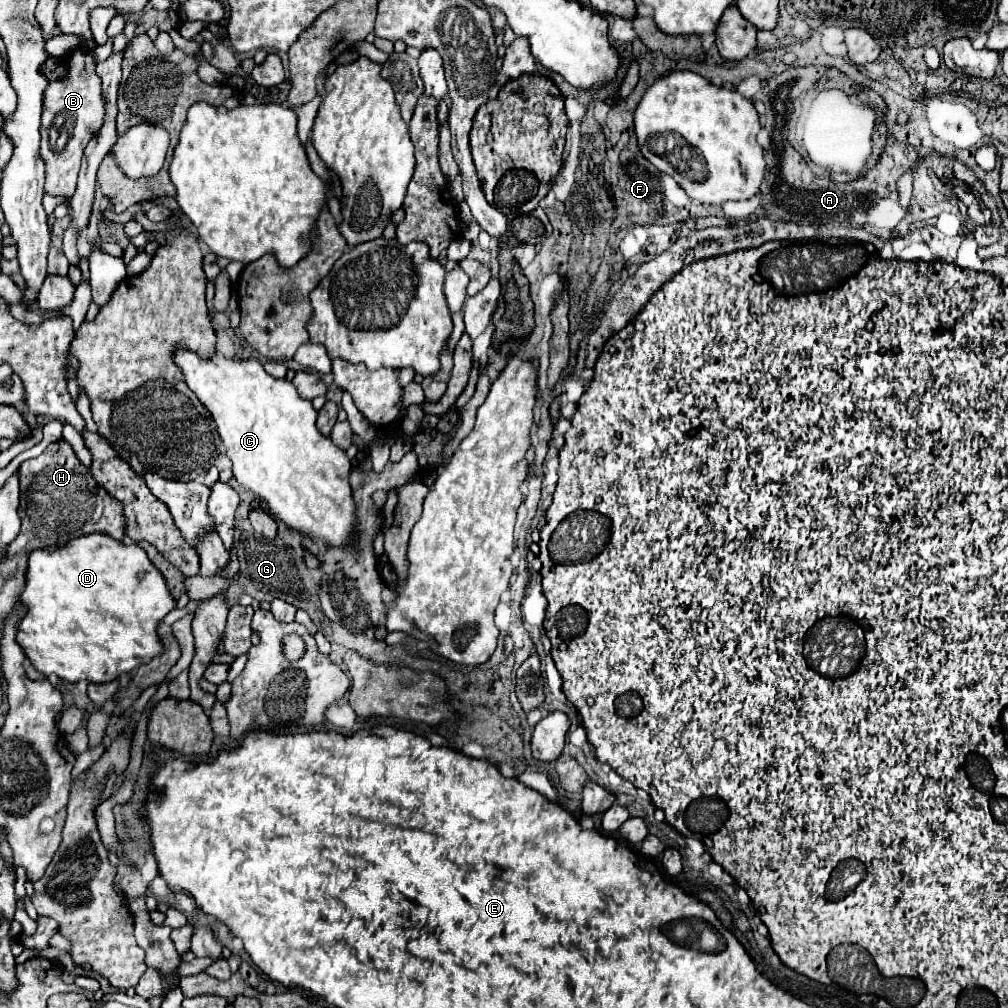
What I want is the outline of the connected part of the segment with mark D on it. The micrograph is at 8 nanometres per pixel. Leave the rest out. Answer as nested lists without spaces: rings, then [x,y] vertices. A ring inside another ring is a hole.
[[[89,533],[83,537],[77,537],[65,545],[61,545],[59,549],[35,549],[29,553],[29,561],[27,561],[27,573],[25,573],[25,589],[19,595],[21,605],[27,607],[27,615],[23,615],[23,619],[17,625],[17,637],[15,641],[21,645],[21,649],[25,651],[27,659],[31,661],[31,665],[43,673],[43,675],[57,675],[59,679],[67,681],[67,683],[77,683],[81,679],[87,679],[91,683],[109,683],[129,671],[133,671],[137,665],[143,665],[145,661],[151,661],[157,653],[161,653],[161,641],[157,635],[157,623],[171,611],[175,609],[175,599],[169,595],[169,589],[165,585],[163,575],[153,567],[153,563],[149,561],[147,553],[139,547],[139,545],[123,545],[121,541],[115,541],[103,533]]]

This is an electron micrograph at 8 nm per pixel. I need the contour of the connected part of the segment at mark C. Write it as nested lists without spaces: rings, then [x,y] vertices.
[[[177,345],[173,349],[173,363],[181,369],[187,387],[211,413],[225,445],[225,453],[233,463],[235,479],[243,487],[261,495],[267,501],[269,511],[291,529],[309,537],[319,537],[325,545],[351,545],[355,523],[355,501],[349,487],[351,461],[343,449],[317,431],[317,411],[311,401],[301,399],[291,381],[271,377],[257,359],[229,359],[219,351],[215,351],[213,357],[201,357],[191,349]]]

